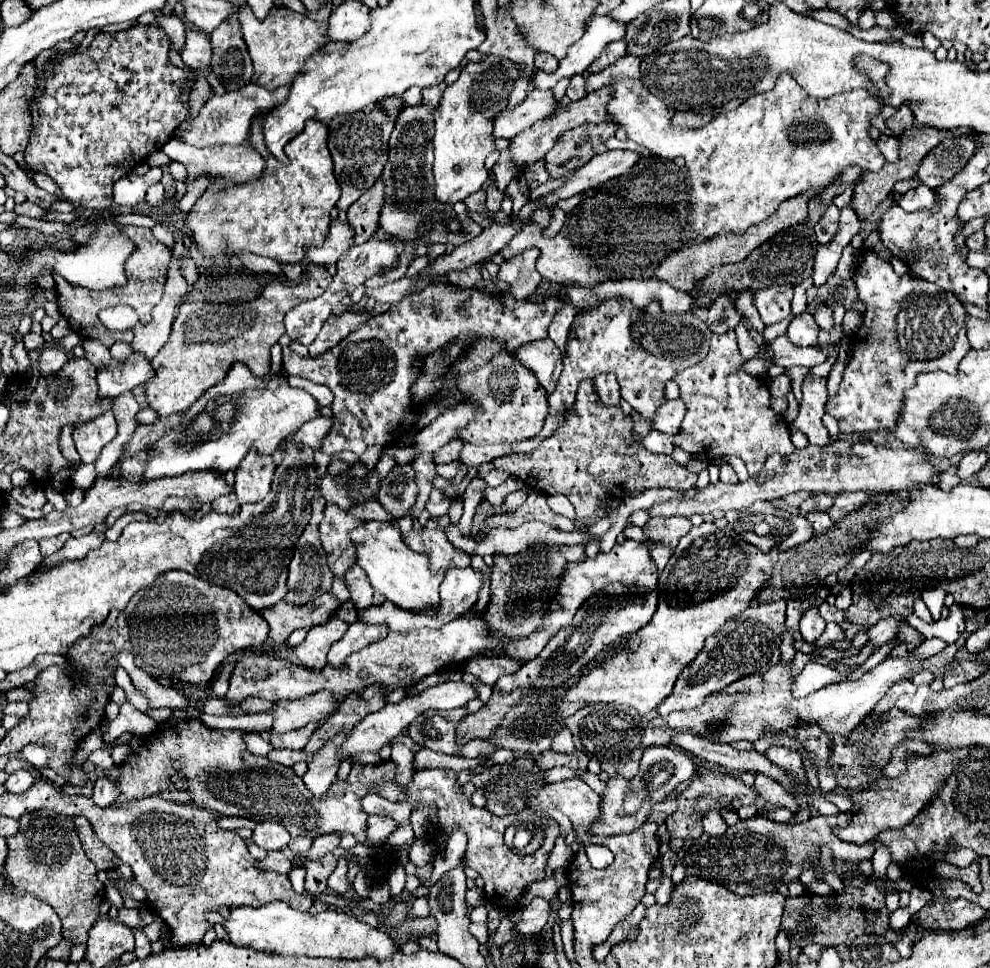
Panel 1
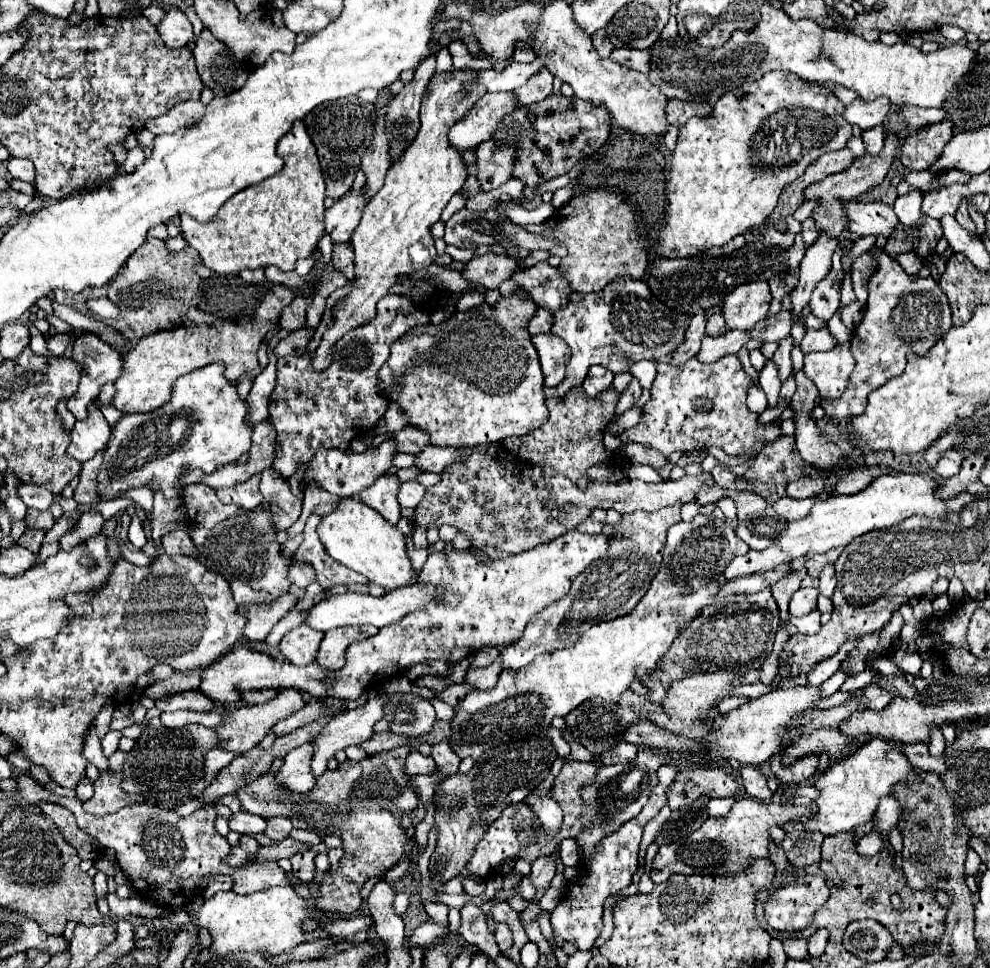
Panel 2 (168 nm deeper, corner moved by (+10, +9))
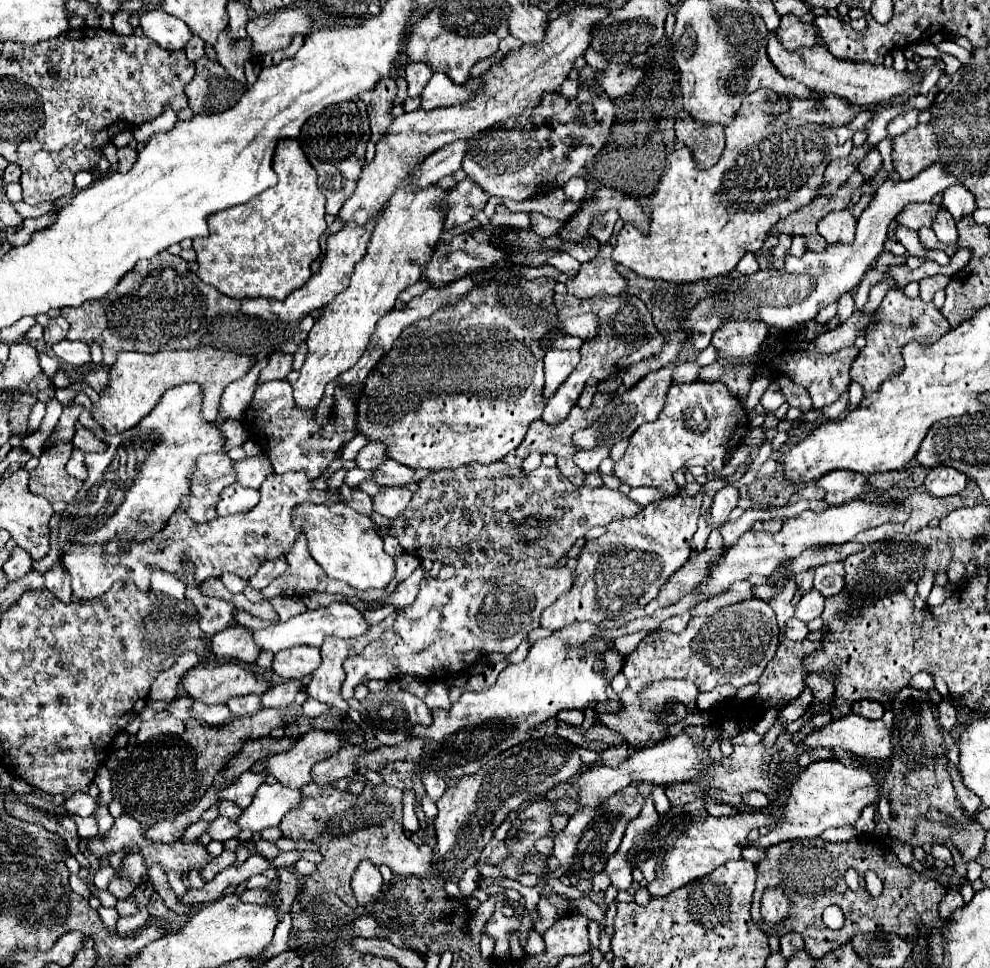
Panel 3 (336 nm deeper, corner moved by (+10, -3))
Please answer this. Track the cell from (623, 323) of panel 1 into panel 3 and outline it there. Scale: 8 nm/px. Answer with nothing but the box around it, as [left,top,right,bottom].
[542,293,664,425]

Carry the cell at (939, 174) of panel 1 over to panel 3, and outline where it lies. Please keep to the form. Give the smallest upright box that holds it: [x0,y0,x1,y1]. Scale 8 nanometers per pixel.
[892,125,938,181]

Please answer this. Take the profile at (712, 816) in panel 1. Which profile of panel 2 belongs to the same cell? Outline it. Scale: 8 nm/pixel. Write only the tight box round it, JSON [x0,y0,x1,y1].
[708,797,734,817]

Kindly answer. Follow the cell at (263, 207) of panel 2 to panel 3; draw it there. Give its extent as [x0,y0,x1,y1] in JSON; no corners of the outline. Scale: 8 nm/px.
[194,139,326,301]

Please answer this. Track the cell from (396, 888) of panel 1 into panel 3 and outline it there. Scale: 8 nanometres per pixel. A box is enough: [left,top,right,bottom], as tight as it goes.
[352,859,382,905]

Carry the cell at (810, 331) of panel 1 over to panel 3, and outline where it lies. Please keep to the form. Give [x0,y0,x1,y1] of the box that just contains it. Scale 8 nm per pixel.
[760,383,784,411]

